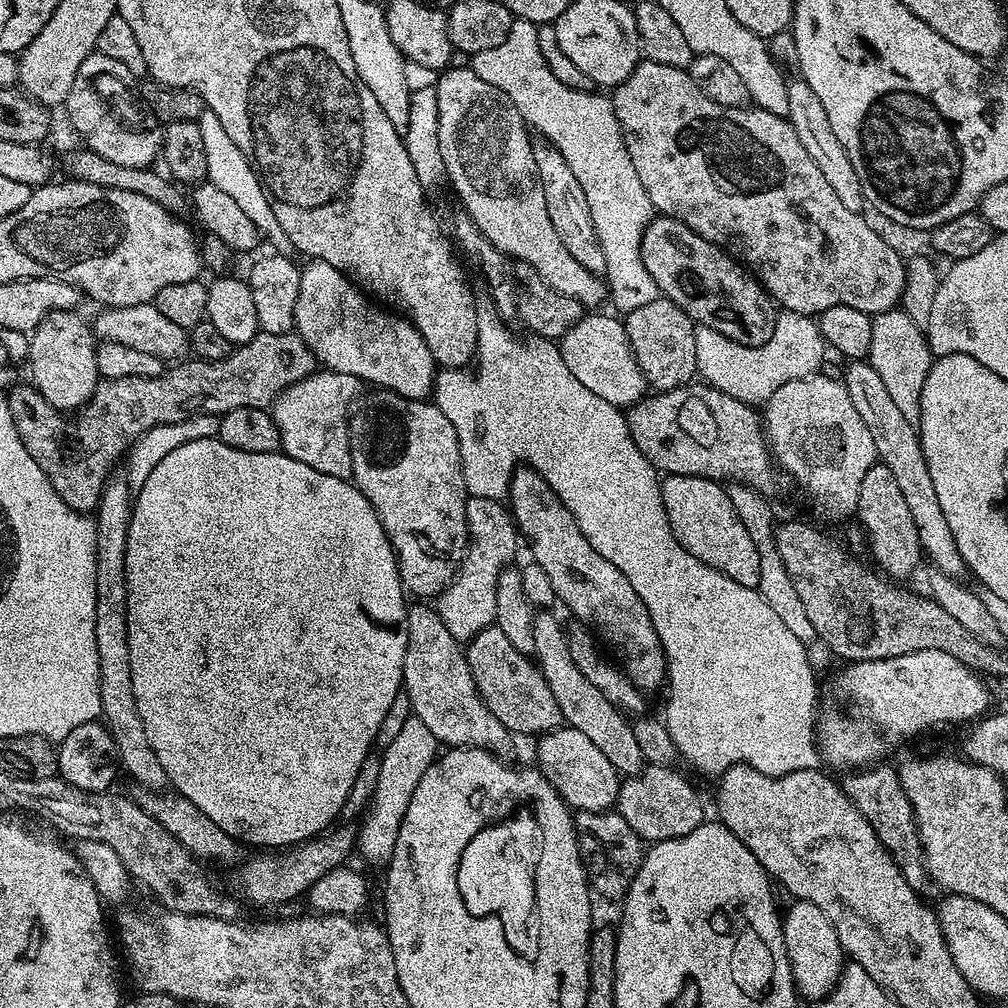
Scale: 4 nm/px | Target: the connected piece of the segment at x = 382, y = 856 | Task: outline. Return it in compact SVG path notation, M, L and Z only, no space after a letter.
M409 715L407 719L408 721L393 734L392 741L384 748L384 757L381 758L380 769L376 772L376 789L372 792L372 810L368 814L366 824L363 828L361 826L358 832L358 852L361 852L368 860L384 862L392 855L394 842L398 842L398 830L404 821L406 806L410 806L410 798L422 774L426 774L426 770L438 755L438 741L434 738L434 734L430 734L430 730L418 717Z

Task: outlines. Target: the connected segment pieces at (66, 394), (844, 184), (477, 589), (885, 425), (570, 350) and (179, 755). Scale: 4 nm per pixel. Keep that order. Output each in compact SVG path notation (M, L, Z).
M79 311L51 312L30 334L26 360L33 370L31 383L36 391L61 410L79 410L88 403L92 391L101 379L96 361L98 343L89 321L79 316Z
M796 78L796 81L793 79L789 83L788 97L790 98L790 110L786 119L794 126L802 146L806 146L810 158L814 158L814 162L818 162L818 170L822 170L822 174L826 174L826 182L830 182L834 194L838 194L842 206L846 206L846 210L863 213L866 201L862 182L854 170L854 162L850 162L842 142L838 142L834 129L830 126L830 118L826 118L826 110L822 106L822 102L818 102L818 94L814 94L814 90L810 90L810 86L804 79Z
M469 496L466 502L468 519L468 551L460 563L455 580L440 593L434 610L442 618L446 630L455 640L471 641L484 628L493 627L495 616L495 586L501 569L509 567L516 556L518 529L512 513L501 501Z
M852 362L847 365L848 393L858 409L858 414L862 414L862 420L870 430L870 438L874 438L876 455L894 473L902 494L906 498L906 507L910 510L910 518L914 518L914 526L920 524L918 538L921 549L926 544L928 547L922 550L923 555L928 560L934 556L956 556L958 546L952 548L954 534L950 534L950 525L946 522L946 514L942 514L942 506L938 506L938 493L934 490L934 481L930 478L930 470L926 466L924 451L920 445L918 428L913 421L898 410L897 404L890 398L890 393L886 391L882 378L872 365L867 362Z
M586 314L565 336L560 337L558 347L562 362L566 362L570 374L574 374L582 386L624 410L645 395L646 381L632 353L623 319L612 316Z
M207 436L198 438L194 442L186 442L178 446L178 450L170 450L154 470L150 470L150 478L135 493L132 506L132 517L128 523L128 541L124 555L124 577L128 591L128 605L126 606L126 630L128 631L128 645L130 646L130 678L134 686L134 698L138 706L138 714L144 723L150 746L154 754L158 754L158 762L162 762L162 770L166 770L168 784L177 793L184 795L210 818L226 834L233 836L237 842L245 845L257 844L260 850L284 850L289 846L304 843L331 829L337 823L336 815L344 808L360 771L364 768L364 759L388 716L388 711L396 704L396 695L399 697L404 682L404 659L406 658L406 642L408 641L408 613L409 605L404 605L406 589L400 581L400 568L396 565L396 552L392 543L388 541L386 530L370 502L361 494L355 483L339 480L330 474L322 474L306 462L298 462L294 458L284 455L283 451L254 454L246 450L234 450L234 446L226 446L219 438Z

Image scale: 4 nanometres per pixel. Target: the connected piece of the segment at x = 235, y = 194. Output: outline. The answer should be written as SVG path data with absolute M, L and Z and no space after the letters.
M207 110L201 111L201 113L201 116L198 116L198 123L202 130L202 142L206 146L207 183L218 186L218 190L222 190L222 194L228 195L246 213L246 218L250 218L250 222L256 224L257 228L275 229L276 219L272 202L260 175L256 173L252 163L246 158L246 154L242 154L242 150L238 150L238 146L234 146L230 134L226 134L222 122L218 122L218 114Z

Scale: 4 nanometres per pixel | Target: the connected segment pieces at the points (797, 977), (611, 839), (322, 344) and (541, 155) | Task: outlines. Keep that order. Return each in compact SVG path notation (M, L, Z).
M796 900L782 916L784 926L784 945L788 951L788 961L792 967L792 980L796 983L796 991L805 1001L819 1002L831 995L833 989L840 983L840 977L846 967L846 953L838 942L838 934L809 900Z
M616 810L576 812L574 819L580 858L584 862L591 891L597 897L609 896L610 899L619 901L634 882L640 864L644 861L645 841L641 840L630 822L626 822L626 818L622 818Z
M309 259L307 263L308 265L300 268L294 328L301 341L308 347L309 353L313 357L316 355L324 363L321 365L325 369L350 374L360 382L369 380L372 386L396 392L408 400L427 401L434 392L438 365L432 357L431 350L426 346L422 334L413 326L412 321L403 315L393 314L377 306L345 273L330 266L330 262Z
M544 138L532 140L532 153L540 175L542 194L546 198L546 210L550 214L550 222L554 222L554 230L558 238L562 238L566 250L570 250L570 254L578 258L582 266L586 266L594 273L603 273L604 251L598 242L594 222L590 218L590 206L586 202L586 194L582 194L582 186L578 186L578 178L574 178L574 170L570 170L566 158Z

